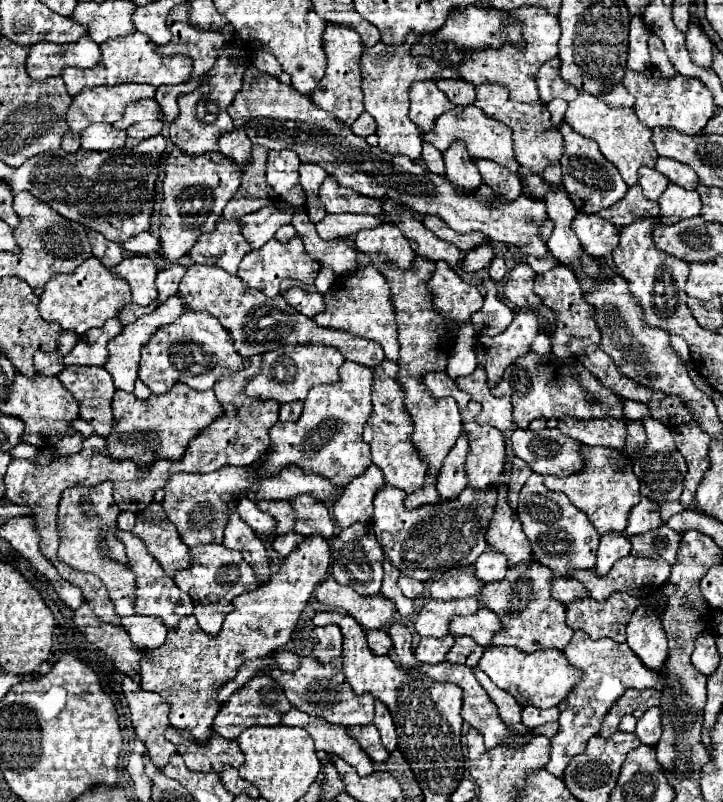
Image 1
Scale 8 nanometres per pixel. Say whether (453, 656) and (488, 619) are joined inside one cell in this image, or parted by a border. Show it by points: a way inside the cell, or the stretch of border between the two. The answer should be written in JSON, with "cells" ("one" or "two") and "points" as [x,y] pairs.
{"cells":"two","points":[[454,637],[470,636],[470,638],[473,638],[478,644],[480,644],[480,646],[483,646],[485,649]]}

